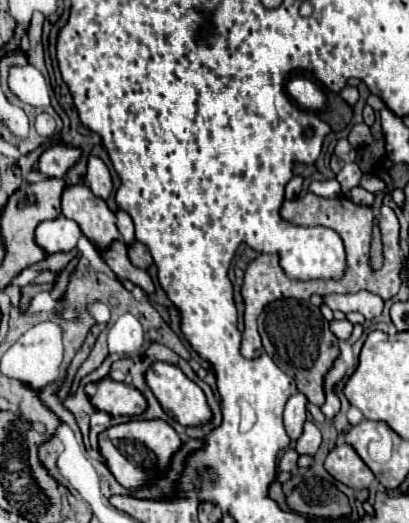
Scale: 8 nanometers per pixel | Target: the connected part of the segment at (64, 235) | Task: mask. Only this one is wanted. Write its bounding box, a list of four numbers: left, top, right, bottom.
[35,216,83,254]

